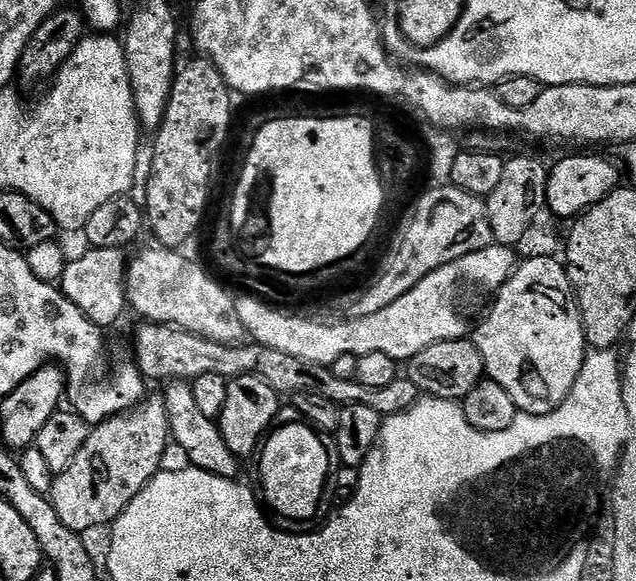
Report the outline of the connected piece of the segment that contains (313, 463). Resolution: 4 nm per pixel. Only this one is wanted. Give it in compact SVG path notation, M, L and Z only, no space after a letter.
M298 422L299 424L287 424L281 428L276 427L267 437L264 441L264 444L262 445L262 448L259 452L259 459L261 458L261 462L259 464L259 472L261 474L261 484L263 486L263 492L261 491L262 497L264 498L264 501L266 502L266 505L268 504L281 516L289 519L289 520L309 520L311 519L317 512L319 508L319 504L321 502L321 498L324 499L325 496L325 485L328 482L328 479L331 474L331 465L329 466L329 454L331 458L331 452L329 449L329 452L324 444L324 442L319 438L320 433L314 428L309 426L308 423L305 422Z

